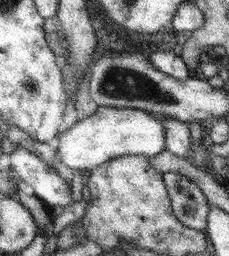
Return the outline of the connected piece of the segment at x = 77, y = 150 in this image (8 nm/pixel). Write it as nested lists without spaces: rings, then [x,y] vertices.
[[[100,106],[89,118],[74,120],[56,140],[56,159],[74,170],[91,171],[120,157],[140,155],[151,158],[166,150],[163,120],[141,109]]]

